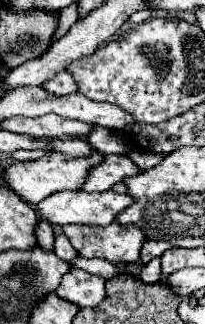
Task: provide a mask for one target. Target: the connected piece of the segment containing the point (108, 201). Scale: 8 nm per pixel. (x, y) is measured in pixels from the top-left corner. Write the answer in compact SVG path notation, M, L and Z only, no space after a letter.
M111 189L101 193L61 191L41 201L39 213L43 215L43 219L57 225L109 225L133 201L135 199L131 199L129 195L119 195Z

